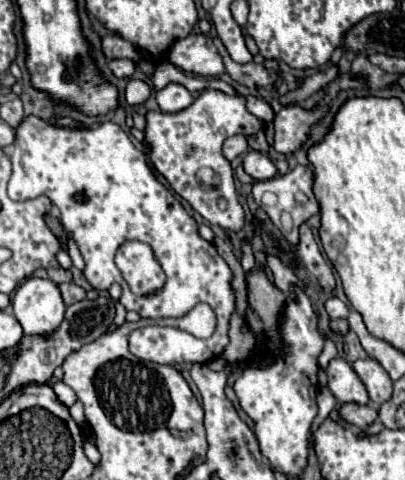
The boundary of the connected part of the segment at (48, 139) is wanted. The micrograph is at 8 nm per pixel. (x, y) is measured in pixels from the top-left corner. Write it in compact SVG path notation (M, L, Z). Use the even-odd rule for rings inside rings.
M35 114L25 116L21 120L21 124L15 128L15 134L17 136L15 136L13 154L11 154L13 174L9 178L9 198L11 200L27 200L27 198L43 195L51 200L53 206L57 206L59 220L61 220L67 236L75 240L75 244L79 246L81 256L85 260L83 274L87 276L89 284L95 290L109 290L111 282L119 282L123 288L119 302L127 310L139 312L143 318L181 318L197 302L209 304L213 308L213 312L217 314L217 328L215 328L213 336L207 340L195 338L195 336L175 330L175 328L151 326L151 328L135 330L129 336L129 350L137 358L149 360L155 364L183 364L183 362L207 364L211 358L217 358L229 342L227 324L229 324L229 316L231 316L233 304L235 304L235 296L233 296L233 290L229 284L233 274L231 274L229 266L225 264L225 260L217 254L215 246L201 238L201 234L197 230L197 222L185 212L185 208L175 200L175 196L163 184L159 184L155 180L149 166L145 164L143 152L131 144L129 136L113 122L105 122L97 128L87 128L87 130L75 130L75 128L67 130L67 128L51 126ZM127 240L129 242L139 240L139 242L151 244L151 248L155 250L155 256L167 274L167 280L165 280L165 286L161 292L151 292L149 296L137 296L129 290L127 282L123 280L119 268L113 262L117 248L123 246Z

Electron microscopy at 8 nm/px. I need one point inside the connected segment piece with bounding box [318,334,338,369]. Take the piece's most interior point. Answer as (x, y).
(329, 351)

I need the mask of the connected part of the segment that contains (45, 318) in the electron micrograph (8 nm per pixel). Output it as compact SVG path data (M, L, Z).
M29 278L17 288L13 310L27 336L51 336L61 326L65 304L55 282Z

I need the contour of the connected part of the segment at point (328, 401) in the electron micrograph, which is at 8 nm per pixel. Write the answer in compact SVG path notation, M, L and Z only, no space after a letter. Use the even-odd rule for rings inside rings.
M327 386L320 388L317 394L318 413L312 423L311 432L315 431L328 417L329 413L335 408L336 403L337 400Z

